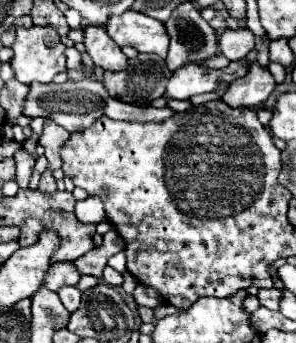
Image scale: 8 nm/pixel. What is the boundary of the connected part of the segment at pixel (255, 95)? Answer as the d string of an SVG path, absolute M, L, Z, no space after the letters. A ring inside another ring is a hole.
M254 62L248 68L246 76L236 78L230 84L230 90L226 92L226 96L222 100L232 108L236 108L236 106L256 108L272 94L274 86L276 86L276 80L274 80L272 72L266 66L260 66L258 62Z

